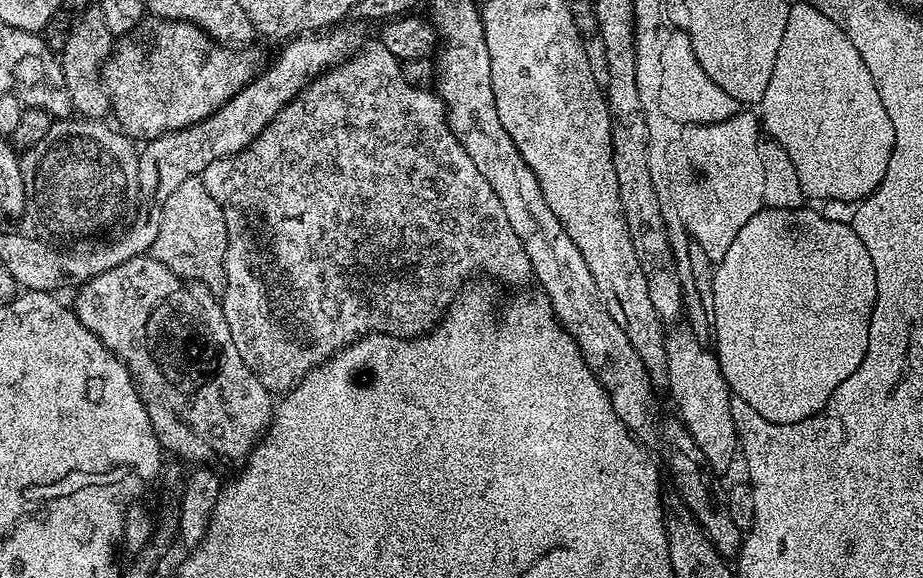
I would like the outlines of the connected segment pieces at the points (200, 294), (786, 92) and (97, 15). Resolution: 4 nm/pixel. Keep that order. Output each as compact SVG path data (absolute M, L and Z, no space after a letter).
M145 254L130 258L128 262L122 262L122 266L114 266L102 274L98 274L87 284L79 285L76 294L76 304L74 303L76 316L82 322L82 326L86 326L86 330L90 330L90 334L98 337L128 368L138 394L146 406L146 414L150 414L152 434L158 438L161 449L165 453L173 452L174 455L181 456L182 459L189 460L192 464L212 462L214 464L237 463L236 465L239 465L248 459L249 454L256 447L257 440L268 431L268 424L272 420L274 411L274 396L273 393L266 390L266 386L262 386L262 382L258 382L254 370L250 370L250 366L246 366L246 362L242 362L238 350L234 350L234 338L230 338L230 326L226 326L224 305L218 299L217 293L209 290L205 284L194 284L182 280L178 274L174 274L169 268L162 266L162 262L158 262L151 254Z
M849 37L844 39L844 52L779 52L766 92L758 103L758 119L763 131L789 155L795 170L814 166L860 166L860 164L890 166L890 154L894 150L894 122L890 122L890 114L886 114L886 106L870 78L870 70L866 70L866 62L862 62L860 52L854 50L854 42L850 42Z
M89 6L80 13L66 38L64 48L58 53L72 107L81 117L104 118L104 115L109 115L110 101L104 91L102 69L111 57L113 43L114 37L110 30L106 30L106 18L102 18L102 10L99 6Z

